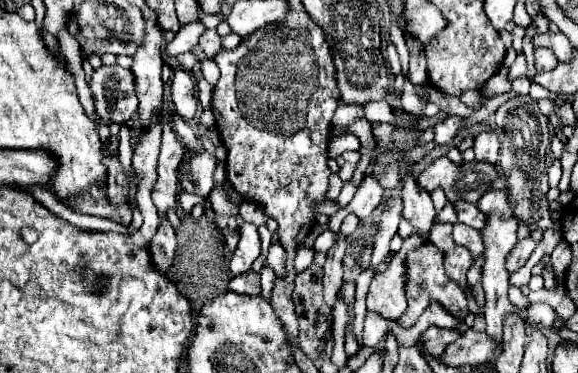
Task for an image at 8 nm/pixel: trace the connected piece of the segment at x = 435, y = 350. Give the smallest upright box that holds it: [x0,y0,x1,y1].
[423,326,461,356]

